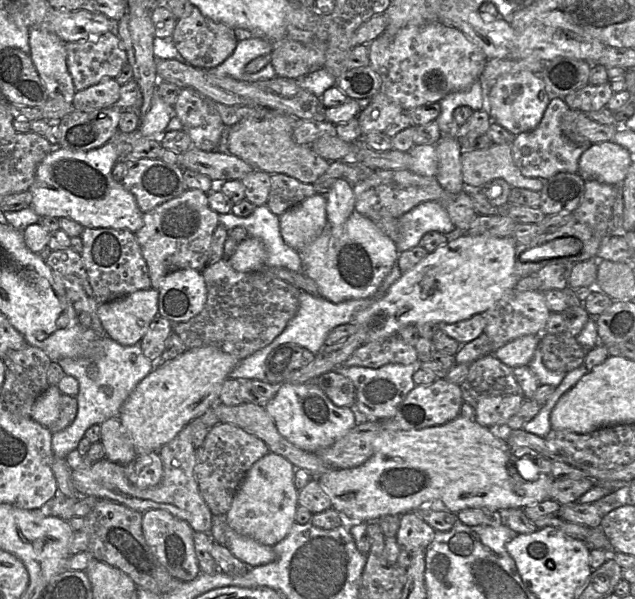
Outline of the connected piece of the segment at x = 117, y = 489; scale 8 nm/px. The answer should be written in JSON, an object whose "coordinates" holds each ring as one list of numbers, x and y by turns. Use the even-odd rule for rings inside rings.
{"coordinates":[[214,406,202,416,188,423,171,441,164,445,159,450,164,467,163,476,157,485,149,488,135,486,129,481,124,465,104,458,88,468,73,470,73,481,79,496,109,499,141,513,151,509,163,509,186,521,194,531,210,533,213,514,204,501,195,478,196,449,193,446,192,436,194,425,205,425,210,429,219,423,221,421]]}

